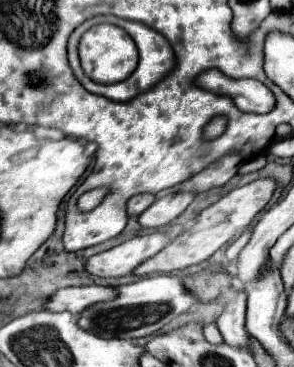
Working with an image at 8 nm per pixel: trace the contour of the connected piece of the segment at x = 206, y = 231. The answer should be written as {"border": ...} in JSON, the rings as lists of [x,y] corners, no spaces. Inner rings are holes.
{"border":[[[263,177],[263,179],[251,181],[251,183],[243,185],[243,187],[237,187],[233,191],[229,191],[217,203],[213,203],[207,209],[203,209],[199,219],[197,219],[197,223],[191,229],[187,229],[179,239],[171,241],[155,257],[151,257],[145,263],[141,263],[141,267],[135,269],[135,275],[171,273],[171,271],[179,271],[179,269],[185,269],[189,265],[197,265],[197,263],[209,259],[217,249],[221,249],[225,243],[229,243],[231,239],[239,237],[245,231],[245,227],[255,219],[255,215],[269,203],[275,187],[277,187],[275,179]]]}

